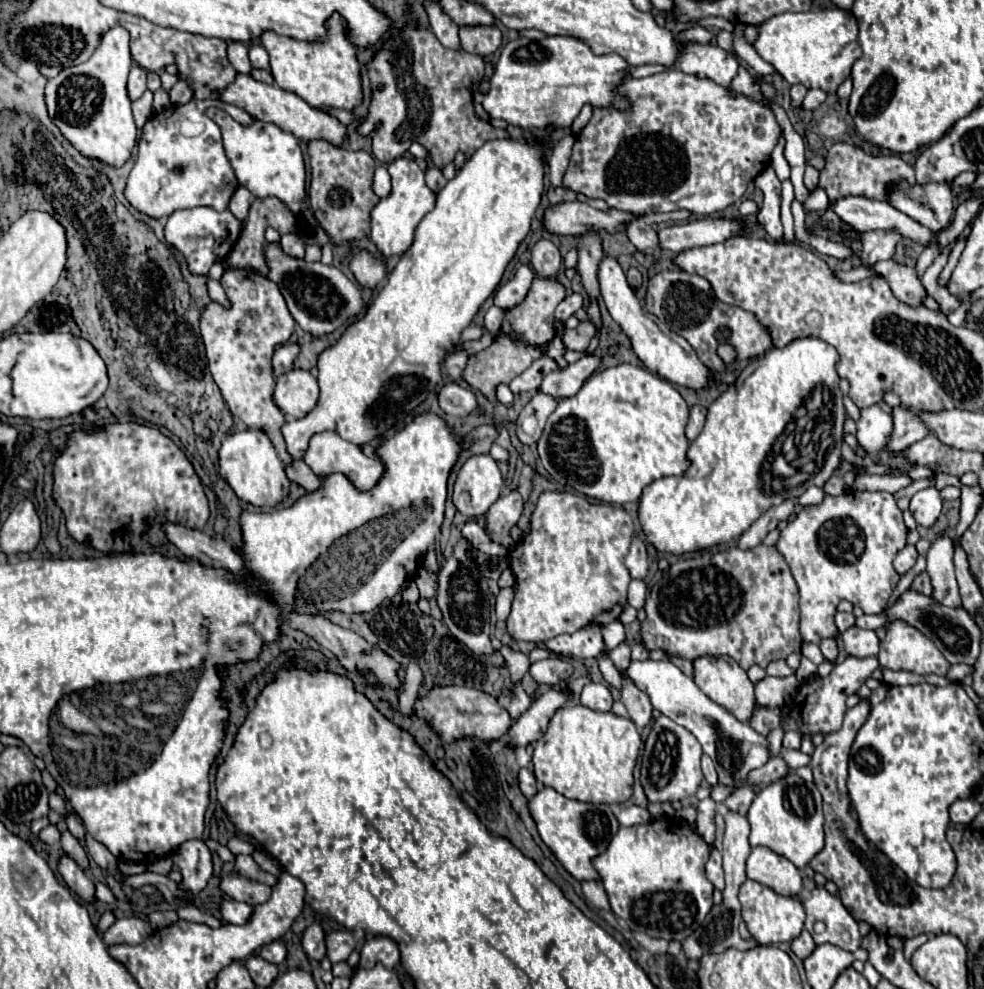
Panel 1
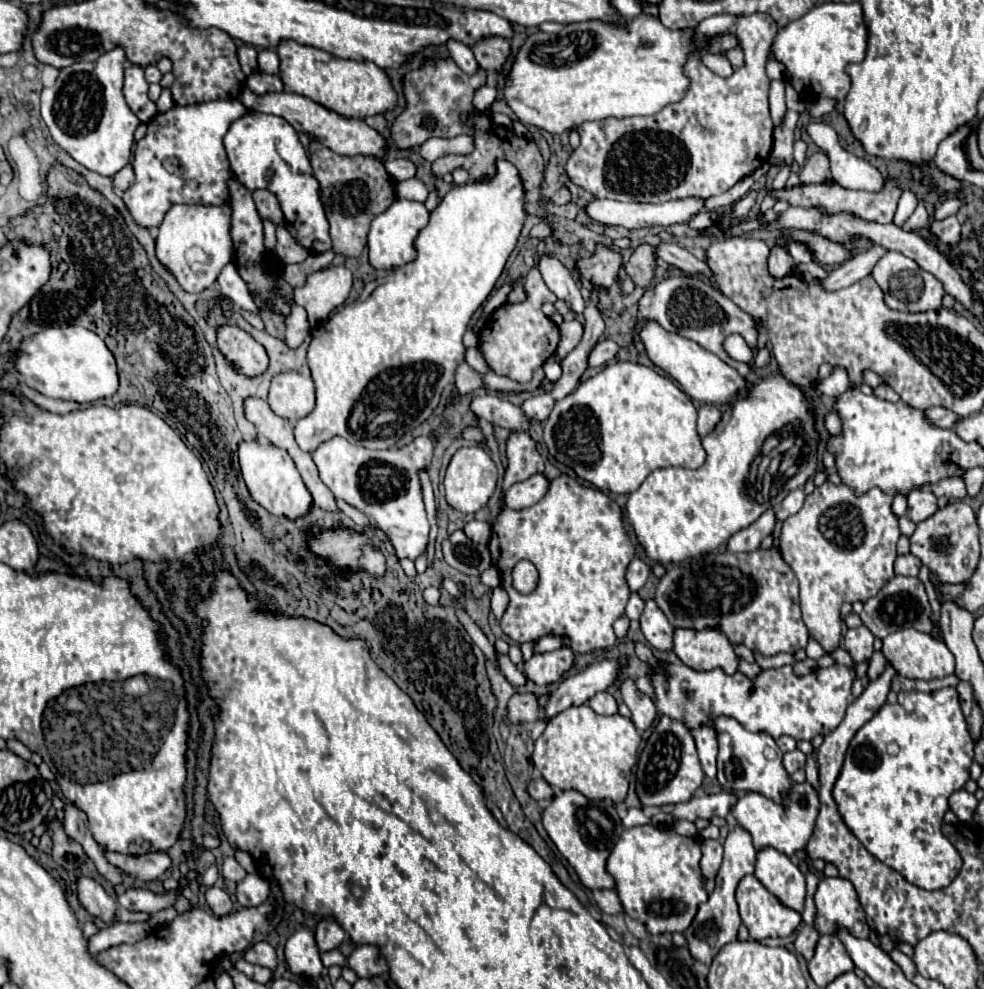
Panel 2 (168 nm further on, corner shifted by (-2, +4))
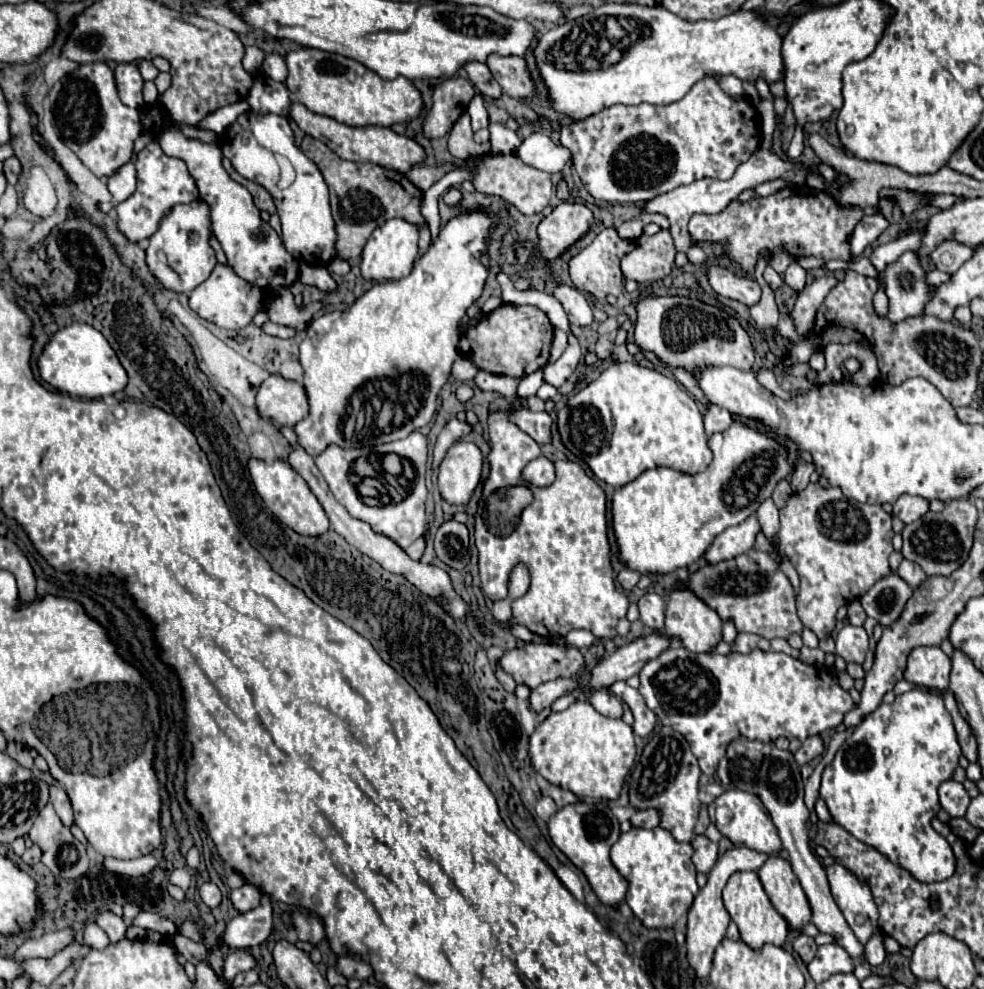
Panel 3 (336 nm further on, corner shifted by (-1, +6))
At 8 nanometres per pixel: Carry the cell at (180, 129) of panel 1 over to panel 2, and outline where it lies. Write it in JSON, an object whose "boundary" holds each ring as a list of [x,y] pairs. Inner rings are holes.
{"boundary":[[[208,101],[202,105],[172,107],[148,123],[148,133],[136,143],[134,185],[122,195],[132,219],[140,227],[158,227],[174,203],[224,205],[232,177],[224,151],[224,135],[232,121],[246,115],[246,107],[234,101]]]}

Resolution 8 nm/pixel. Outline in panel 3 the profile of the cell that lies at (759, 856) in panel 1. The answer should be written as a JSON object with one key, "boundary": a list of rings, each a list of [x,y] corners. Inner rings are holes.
{"boundary":[[[771,855],[765,865],[757,871],[765,893],[773,907],[787,919],[795,929],[803,927],[811,919],[811,907],[805,891],[791,869],[791,863],[779,855]]]}

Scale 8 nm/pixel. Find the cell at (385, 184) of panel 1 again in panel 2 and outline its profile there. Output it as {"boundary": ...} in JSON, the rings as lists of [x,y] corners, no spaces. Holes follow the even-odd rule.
{"boundary":[[[410,179],[410,181],[398,181],[396,183],[396,193],[402,199],[412,199],[412,201],[420,201],[424,203],[428,197],[428,189],[424,187],[422,181],[418,179]]]}

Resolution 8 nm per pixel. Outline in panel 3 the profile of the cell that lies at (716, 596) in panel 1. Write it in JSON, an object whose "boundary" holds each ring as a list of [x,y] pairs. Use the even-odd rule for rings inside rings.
{"boundary":[[[751,549],[733,559],[719,563],[701,563],[701,567],[683,581],[685,589],[693,591],[707,603],[723,621],[733,621],[739,633],[755,633],[765,639],[801,633],[801,619],[795,609],[795,591],[791,581],[779,569],[779,563],[769,555]]]}

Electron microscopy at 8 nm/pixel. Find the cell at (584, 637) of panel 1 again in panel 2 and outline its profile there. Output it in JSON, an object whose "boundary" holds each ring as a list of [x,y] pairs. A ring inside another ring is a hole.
{"boundary":[[[632,679],[622,681],[620,693],[622,693],[622,701],[632,711],[632,723],[636,725],[636,729],[646,731],[652,725],[652,721],[656,719],[656,709],[654,709],[652,699],[648,695],[642,695],[636,689]]]}

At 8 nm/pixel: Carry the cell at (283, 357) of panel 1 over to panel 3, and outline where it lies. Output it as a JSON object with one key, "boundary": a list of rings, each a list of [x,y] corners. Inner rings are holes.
{"boundary":[[[275,287],[271,291],[271,307],[267,315],[277,325],[285,325],[295,331],[305,331],[319,307],[319,303],[297,305],[289,287]]]}

